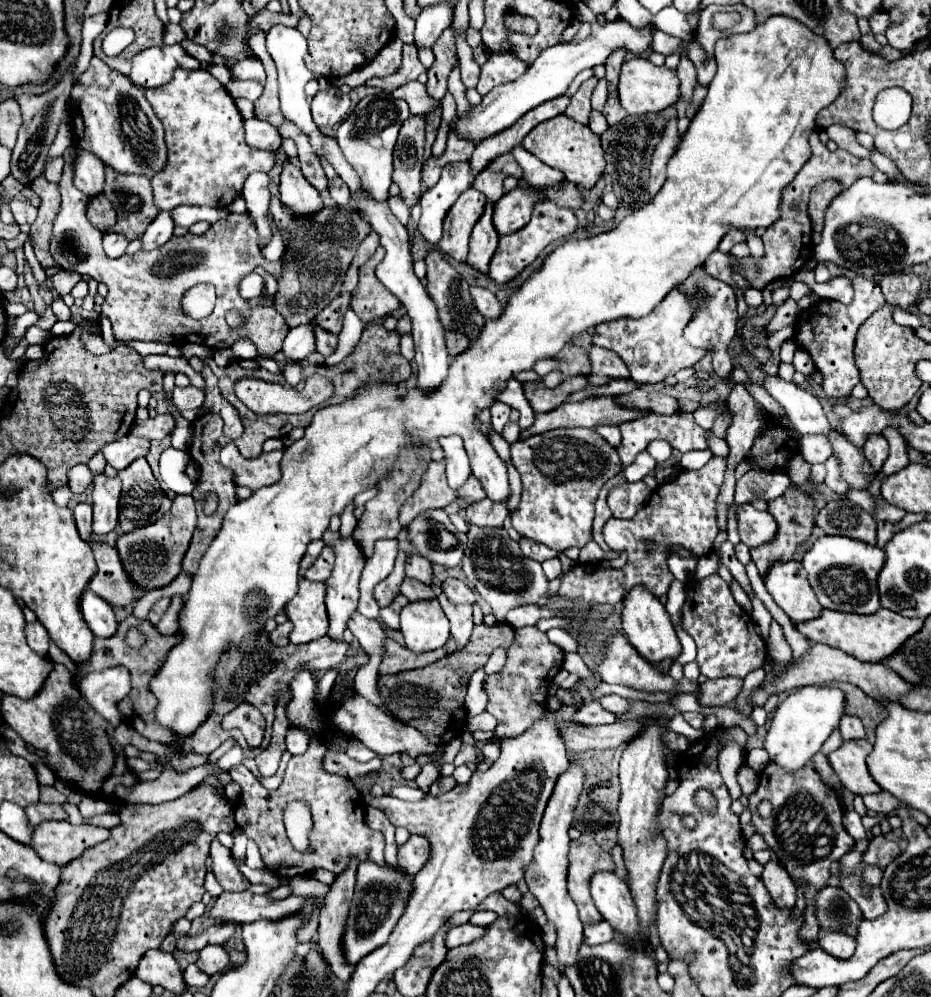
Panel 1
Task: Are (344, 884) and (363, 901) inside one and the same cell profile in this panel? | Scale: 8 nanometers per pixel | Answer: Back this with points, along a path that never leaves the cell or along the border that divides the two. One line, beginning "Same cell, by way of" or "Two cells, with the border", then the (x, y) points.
Two cells, with the border (355, 967), (345, 965), (344, 957), (341, 955), (340, 940), (341, 933), (344, 933), (345, 917), (349, 914), (349, 905), (353, 898), (359, 861)

